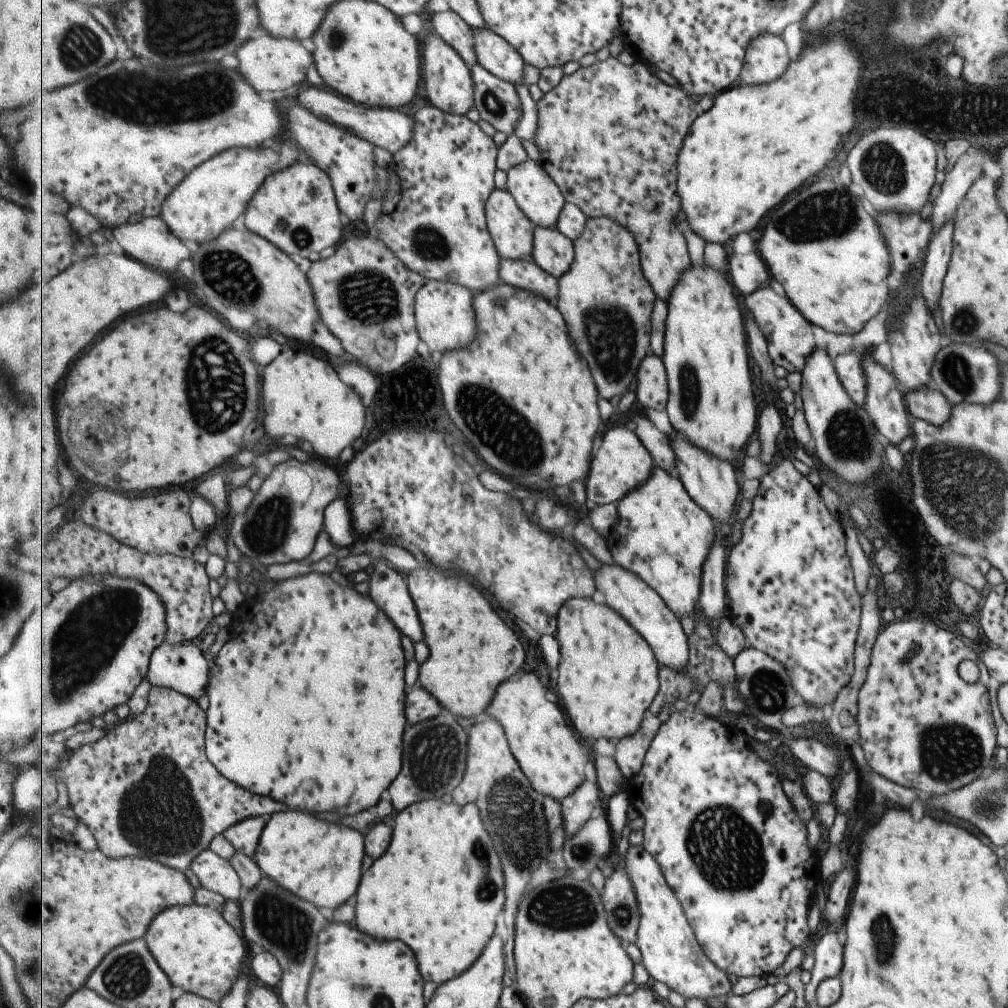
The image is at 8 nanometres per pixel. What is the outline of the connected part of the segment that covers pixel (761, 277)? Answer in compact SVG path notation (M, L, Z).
M751 252L745 256L734 253L728 262L728 272L735 288L745 296L767 286L769 280L769 270L759 252Z

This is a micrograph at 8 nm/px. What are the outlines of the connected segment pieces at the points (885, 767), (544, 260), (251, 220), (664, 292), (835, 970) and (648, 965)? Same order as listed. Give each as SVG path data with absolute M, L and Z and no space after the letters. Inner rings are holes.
M922 617L905 621L900 619L885 623L881 627L873 641L866 675L861 688L858 690L856 725L858 728L857 741L863 751L863 756L869 769L898 785L907 788L917 788L917 790L923 790L923 792L928 792L930 795L944 795L949 791L954 791L968 785L977 779L985 768L991 767L997 746L995 744L995 724L993 723L993 717L990 712L991 706L989 705L987 689L978 680L974 683L966 683L957 675L957 664L961 660L971 660L971 662L976 663L978 661L978 655L959 639L958 633L953 634L947 630L943 630L943 628L937 628L936 625L929 619ZM915 644L919 644L919 650L915 652L914 656L907 658L907 652L911 652Z
M537 227L534 230L533 260L559 280L573 267L574 242L555 227Z
M297 164L268 176L248 204L244 224L251 232L283 248L287 254L304 257L311 252L323 252L329 246L337 247L345 226L341 222L341 209L333 192L333 182L327 172L315 164Z
M610 57L606 61L597 61L590 67L581 66L572 75L563 76L561 82L545 93L537 101L538 106L538 127L535 133L534 144L537 146L540 157L538 161L546 168L546 171L554 177L555 182L559 185L567 203L573 203L579 206L589 218L598 219L599 217L609 217L629 229L635 236L642 256L642 269L647 280L651 283L654 291L663 300L668 302L673 288L677 287L681 272L689 271L692 264L688 242L684 235L685 223L679 222L679 212L683 210L681 197L678 193L678 160L682 151L687 134L690 133L693 123L699 118L699 108L697 102L693 100L690 93L686 93L681 86L669 86L661 78L657 78L655 73L649 70L649 66L641 61L636 61L632 65L621 64L617 57Z
M832 928L815 944L810 980L808 984L804 984L803 1000L806 1007L815 1001L815 990L822 980L839 975L843 958L842 950L843 945L839 944Z
M630 844L626 854L626 868L629 869L642 916L636 944L641 950L641 962L652 978L667 984L683 998L700 998L706 1001L711 997L731 995L733 986L727 973L707 956L686 916L682 901L667 882L658 860L655 860L644 845Z

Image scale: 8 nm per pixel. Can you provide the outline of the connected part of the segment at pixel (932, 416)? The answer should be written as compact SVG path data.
M928 386L905 392L903 399L911 418L942 425L950 415L951 405L946 398Z

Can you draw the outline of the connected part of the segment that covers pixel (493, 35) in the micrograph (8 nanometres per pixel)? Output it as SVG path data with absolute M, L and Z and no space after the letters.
M488 26L474 30L474 41L478 62L489 72L515 86L523 83L526 62L509 41Z

